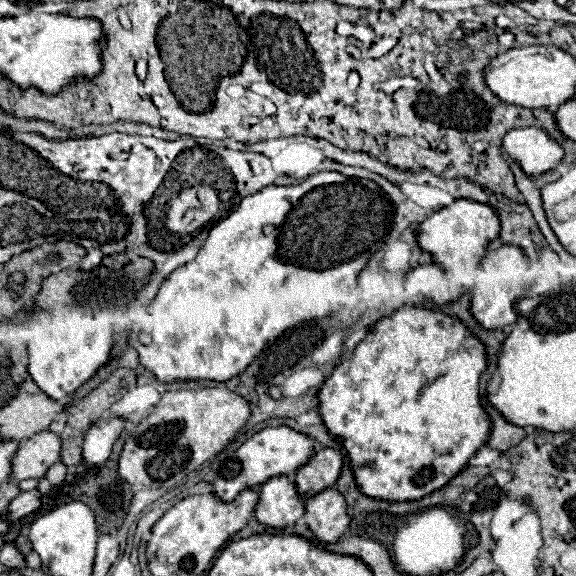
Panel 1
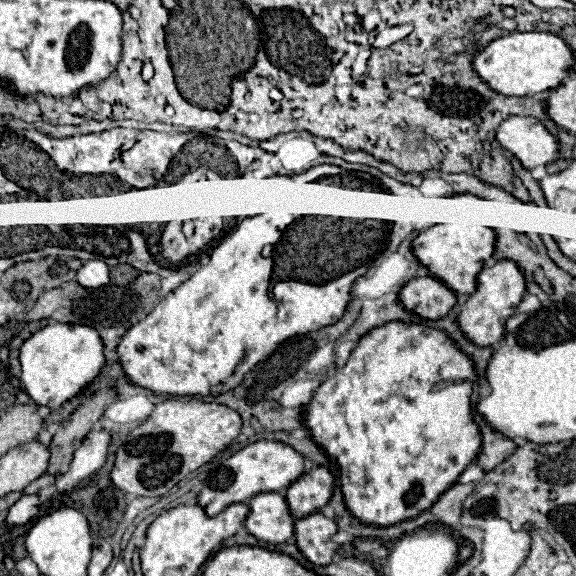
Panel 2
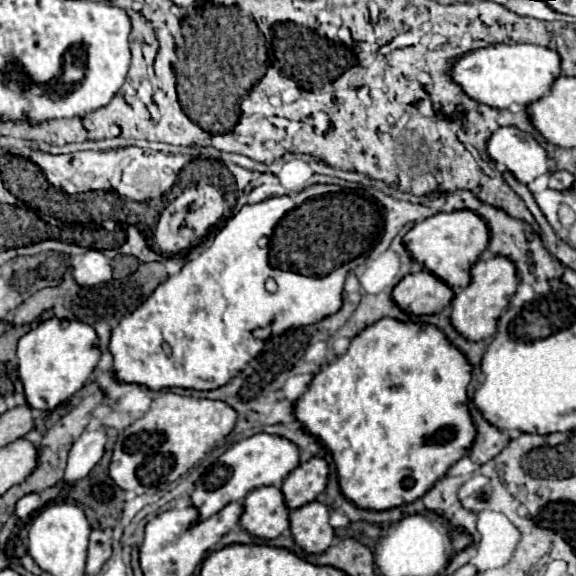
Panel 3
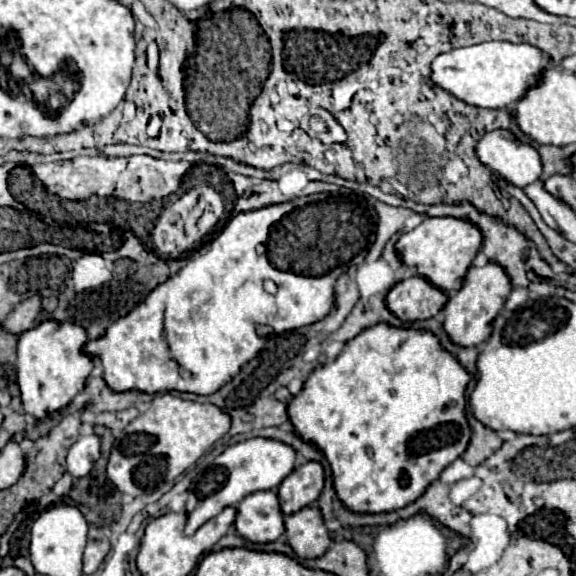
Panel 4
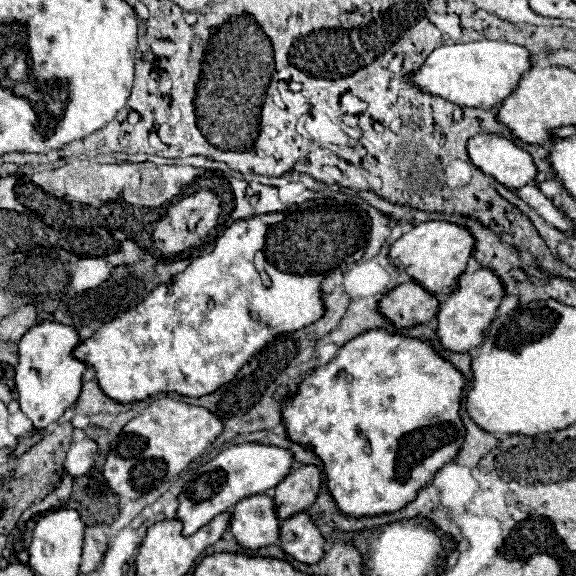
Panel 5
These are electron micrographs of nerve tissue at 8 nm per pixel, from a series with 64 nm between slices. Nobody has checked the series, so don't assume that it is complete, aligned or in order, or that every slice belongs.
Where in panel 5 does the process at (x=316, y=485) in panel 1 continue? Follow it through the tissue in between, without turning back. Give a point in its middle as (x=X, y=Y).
(x=298, y=491)

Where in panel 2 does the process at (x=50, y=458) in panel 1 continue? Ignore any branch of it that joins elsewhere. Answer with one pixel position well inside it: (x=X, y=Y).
(x=16, y=470)

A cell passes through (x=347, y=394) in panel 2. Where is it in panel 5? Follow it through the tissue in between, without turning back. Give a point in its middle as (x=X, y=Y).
(x=385, y=416)

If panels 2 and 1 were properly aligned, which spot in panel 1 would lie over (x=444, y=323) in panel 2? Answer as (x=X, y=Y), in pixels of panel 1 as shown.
(x=448, y=313)

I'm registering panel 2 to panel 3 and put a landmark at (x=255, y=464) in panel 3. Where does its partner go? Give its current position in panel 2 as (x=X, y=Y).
(x=255, y=473)

